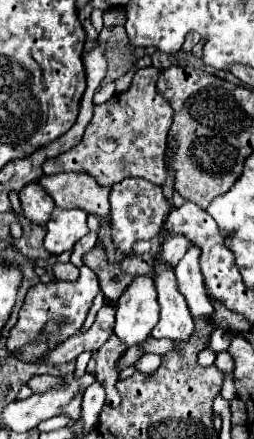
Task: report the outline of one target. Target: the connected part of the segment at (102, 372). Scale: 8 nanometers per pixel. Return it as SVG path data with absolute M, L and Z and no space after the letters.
M110 335L110 339L94 353L94 357L96 357L96 379L106 385L106 393L108 393L106 403L112 403L112 405L120 403L120 395L114 389L114 383L118 381L118 373L114 371L114 365L124 351L126 349L118 343L118 337Z

